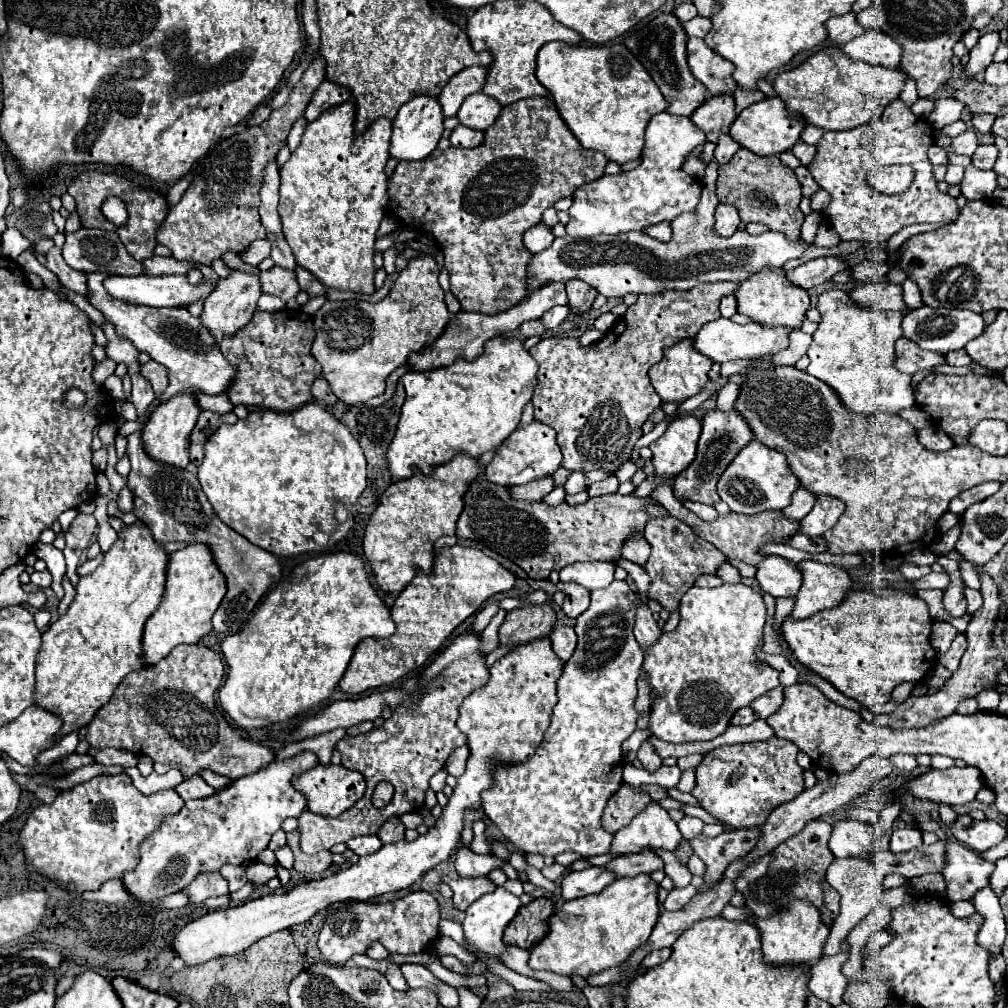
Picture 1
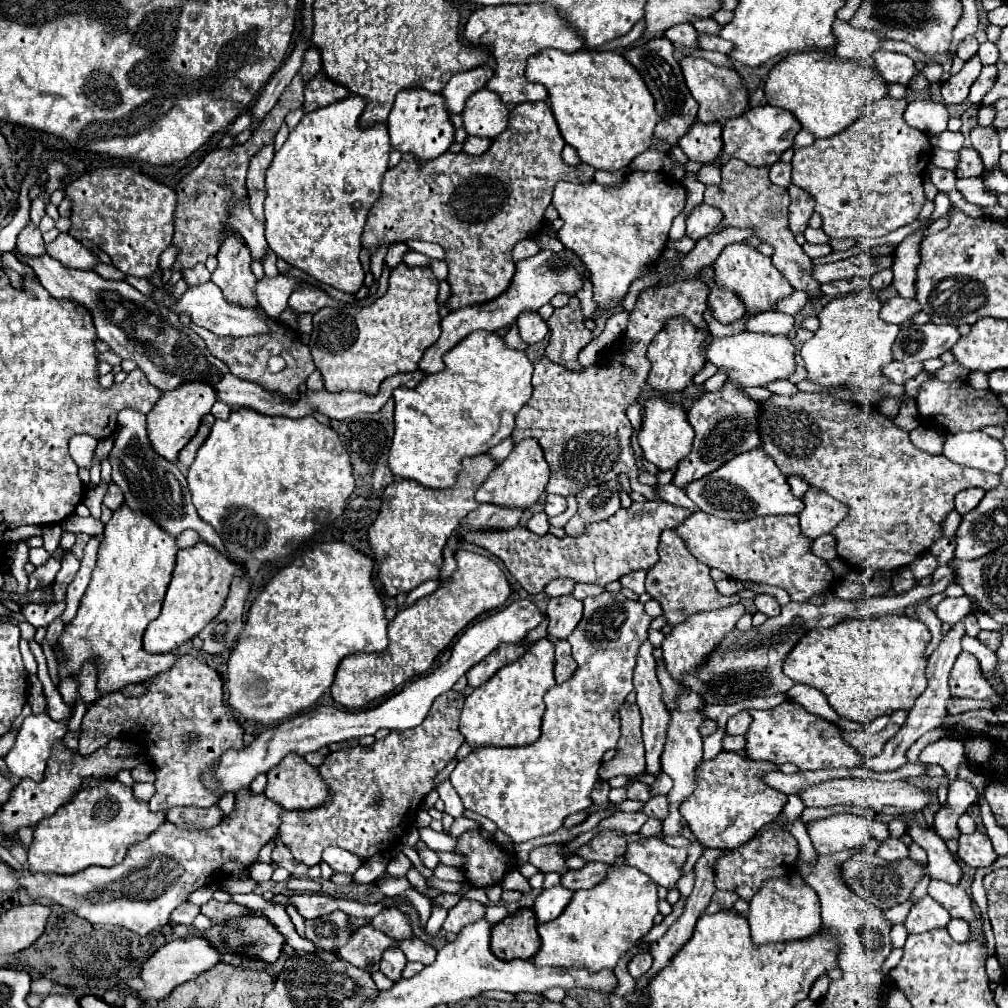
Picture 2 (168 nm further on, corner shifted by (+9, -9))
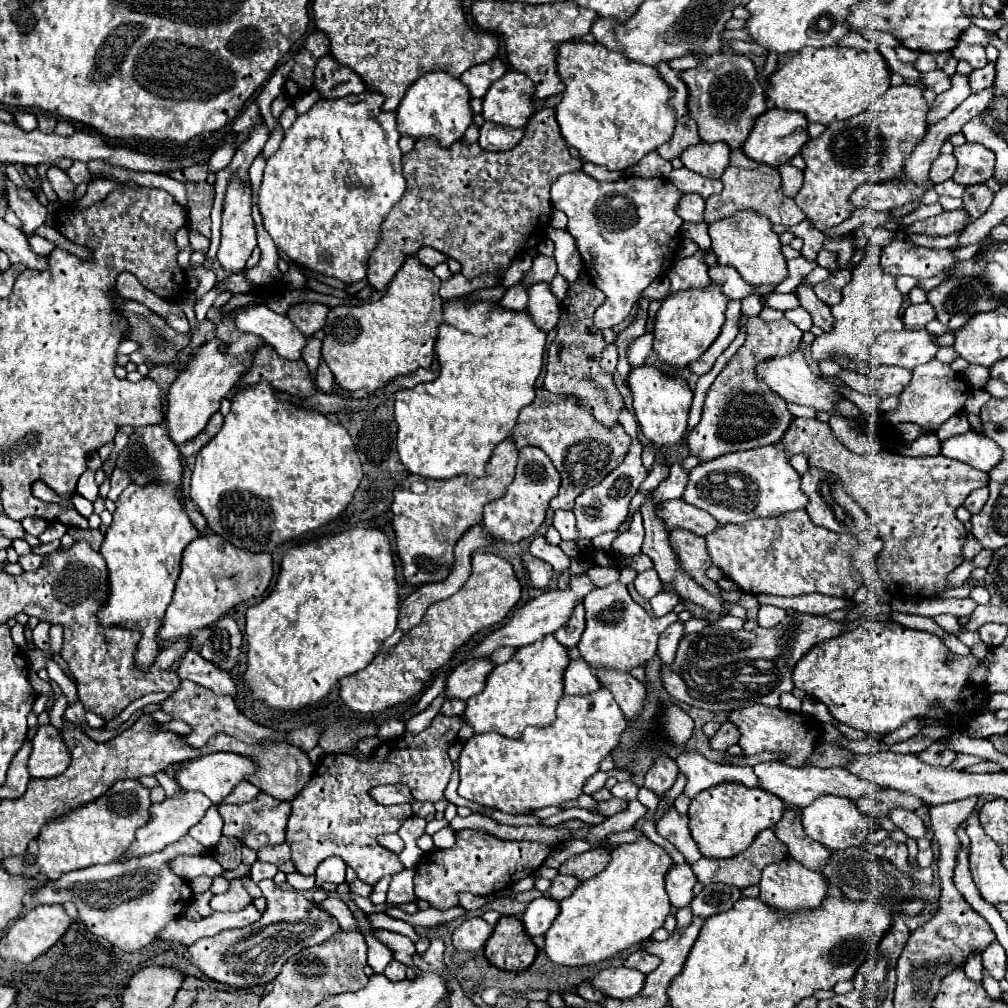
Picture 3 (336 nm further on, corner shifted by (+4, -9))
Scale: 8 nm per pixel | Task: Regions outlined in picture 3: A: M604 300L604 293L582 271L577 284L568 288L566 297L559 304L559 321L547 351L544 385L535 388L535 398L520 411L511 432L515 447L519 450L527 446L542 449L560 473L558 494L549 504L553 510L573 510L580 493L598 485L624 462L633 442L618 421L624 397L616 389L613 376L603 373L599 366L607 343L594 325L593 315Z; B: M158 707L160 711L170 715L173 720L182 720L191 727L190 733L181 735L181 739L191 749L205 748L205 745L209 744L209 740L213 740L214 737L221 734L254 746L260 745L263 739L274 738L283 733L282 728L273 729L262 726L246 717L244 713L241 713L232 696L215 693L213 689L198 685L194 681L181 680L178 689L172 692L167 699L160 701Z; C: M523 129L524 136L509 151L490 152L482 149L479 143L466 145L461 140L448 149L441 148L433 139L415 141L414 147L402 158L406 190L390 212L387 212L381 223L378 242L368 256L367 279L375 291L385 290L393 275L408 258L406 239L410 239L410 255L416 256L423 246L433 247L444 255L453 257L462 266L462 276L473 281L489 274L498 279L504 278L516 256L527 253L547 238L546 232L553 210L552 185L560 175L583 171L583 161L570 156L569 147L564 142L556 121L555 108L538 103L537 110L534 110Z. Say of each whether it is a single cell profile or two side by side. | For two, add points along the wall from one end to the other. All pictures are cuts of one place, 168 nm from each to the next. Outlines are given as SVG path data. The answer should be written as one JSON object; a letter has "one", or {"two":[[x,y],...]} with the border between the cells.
{"A":{"two":[[543,385],[554,393],[572,393],[597,420],[606,425],[618,422]]},"B":"one","C":"one"}

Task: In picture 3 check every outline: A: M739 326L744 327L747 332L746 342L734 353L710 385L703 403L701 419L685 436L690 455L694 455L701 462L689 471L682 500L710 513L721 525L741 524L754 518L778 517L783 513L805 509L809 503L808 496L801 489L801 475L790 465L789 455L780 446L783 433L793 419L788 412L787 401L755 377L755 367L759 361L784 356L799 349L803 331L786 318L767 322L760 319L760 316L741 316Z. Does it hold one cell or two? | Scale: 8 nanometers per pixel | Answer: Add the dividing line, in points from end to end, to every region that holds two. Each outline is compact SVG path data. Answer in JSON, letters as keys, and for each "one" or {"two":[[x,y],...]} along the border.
{"A":{"two":[[779,445],[774,443],[747,450],[736,450],[701,462]]}}

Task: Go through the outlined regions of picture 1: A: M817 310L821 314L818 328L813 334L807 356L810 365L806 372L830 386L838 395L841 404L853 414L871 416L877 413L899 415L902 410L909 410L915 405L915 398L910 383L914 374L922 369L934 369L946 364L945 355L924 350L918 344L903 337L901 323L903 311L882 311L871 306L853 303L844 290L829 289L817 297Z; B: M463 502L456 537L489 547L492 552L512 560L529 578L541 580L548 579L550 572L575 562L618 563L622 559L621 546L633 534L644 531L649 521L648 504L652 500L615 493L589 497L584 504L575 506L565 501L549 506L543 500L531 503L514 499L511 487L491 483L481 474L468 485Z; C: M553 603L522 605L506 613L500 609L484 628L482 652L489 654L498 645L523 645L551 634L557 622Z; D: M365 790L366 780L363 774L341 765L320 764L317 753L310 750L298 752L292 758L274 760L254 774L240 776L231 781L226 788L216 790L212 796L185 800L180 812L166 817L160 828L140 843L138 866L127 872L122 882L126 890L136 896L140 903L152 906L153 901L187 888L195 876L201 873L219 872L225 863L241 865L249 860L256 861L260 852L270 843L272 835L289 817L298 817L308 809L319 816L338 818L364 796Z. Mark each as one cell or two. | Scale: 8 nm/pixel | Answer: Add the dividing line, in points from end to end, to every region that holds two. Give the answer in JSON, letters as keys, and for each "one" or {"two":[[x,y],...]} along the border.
{"A":{"two":[[902,337],[894,345],[894,364],[901,372],[906,373],[910,377]]},"B":"one","C":{"two":[[507,613],[498,629],[498,641],[500,643]]},"D":{"two":[[319,763],[308,771],[297,775],[292,781],[307,799],[307,808]]}}

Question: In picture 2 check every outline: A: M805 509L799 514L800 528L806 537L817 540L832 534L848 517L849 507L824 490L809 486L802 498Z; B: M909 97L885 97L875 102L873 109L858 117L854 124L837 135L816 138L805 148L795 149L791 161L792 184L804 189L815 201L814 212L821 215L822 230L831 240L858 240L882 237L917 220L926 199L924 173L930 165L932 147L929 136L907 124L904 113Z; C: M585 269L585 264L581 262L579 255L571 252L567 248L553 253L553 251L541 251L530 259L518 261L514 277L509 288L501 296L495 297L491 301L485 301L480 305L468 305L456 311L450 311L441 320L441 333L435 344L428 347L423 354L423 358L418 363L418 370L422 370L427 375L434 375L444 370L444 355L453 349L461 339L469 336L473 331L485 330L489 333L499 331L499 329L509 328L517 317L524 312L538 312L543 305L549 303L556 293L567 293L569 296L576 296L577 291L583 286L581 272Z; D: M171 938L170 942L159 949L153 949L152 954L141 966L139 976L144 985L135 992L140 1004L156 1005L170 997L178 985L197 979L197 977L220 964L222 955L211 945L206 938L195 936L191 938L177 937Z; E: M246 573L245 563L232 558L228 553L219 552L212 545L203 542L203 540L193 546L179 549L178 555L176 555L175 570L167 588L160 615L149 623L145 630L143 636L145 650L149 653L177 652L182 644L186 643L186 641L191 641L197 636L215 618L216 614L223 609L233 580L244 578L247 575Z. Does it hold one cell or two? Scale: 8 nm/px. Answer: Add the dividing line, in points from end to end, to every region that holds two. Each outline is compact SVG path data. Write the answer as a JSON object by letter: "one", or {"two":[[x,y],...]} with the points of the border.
{"A":"one","B":"one","C":"one","D":"one","E":"one"}

